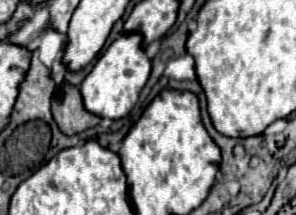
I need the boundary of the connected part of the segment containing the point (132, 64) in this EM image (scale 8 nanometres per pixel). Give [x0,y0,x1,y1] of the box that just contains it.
[81,33,151,119]

